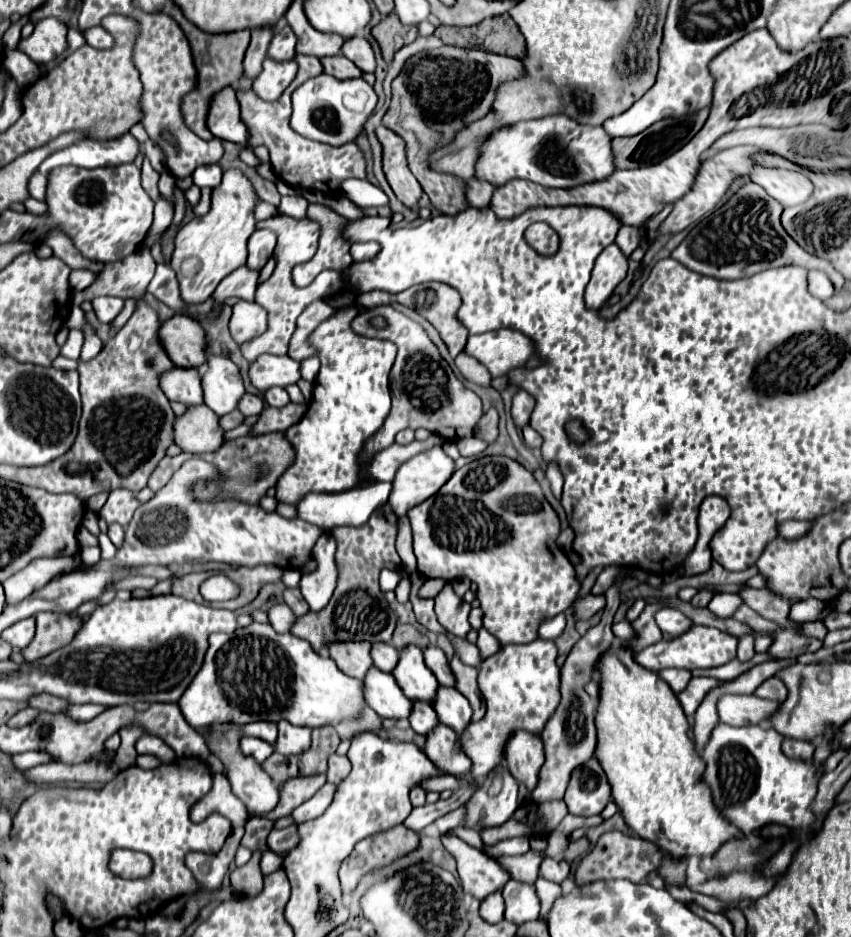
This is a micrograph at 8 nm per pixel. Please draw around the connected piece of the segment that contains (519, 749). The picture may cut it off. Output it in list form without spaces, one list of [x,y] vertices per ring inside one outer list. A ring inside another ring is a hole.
[[[516,732],[506,744],[506,766],[512,776],[522,782],[530,792],[536,788],[540,766],[544,764],[544,746],[540,736],[530,732]]]

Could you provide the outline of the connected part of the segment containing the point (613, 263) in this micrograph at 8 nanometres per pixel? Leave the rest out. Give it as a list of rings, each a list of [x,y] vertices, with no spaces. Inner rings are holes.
[[[618,244],[606,246],[596,258],[592,278],[584,292],[584,304],[590,310],[598,310],[614,292],[618,282],[624,280],[628,270],[628,258],[618,248]]]

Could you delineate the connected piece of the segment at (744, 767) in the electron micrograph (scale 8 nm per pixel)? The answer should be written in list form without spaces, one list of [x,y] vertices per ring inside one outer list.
[[[718,724],[702,752],[706,770],[704,782],[710,788],[712,802],[744,834],[760,830],[766,824],[778,822],[788,828],[812,826],[820,830],[820,818],[810,810],[820,780],[818,764],[794,762],[780,750],[782,734],[770,726],[730,726]]]

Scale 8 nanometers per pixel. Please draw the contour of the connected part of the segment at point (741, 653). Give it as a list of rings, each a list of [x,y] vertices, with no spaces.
[[[744,634],[744,638],[738,638],[738,654],[736,660],[748,662],[754,656],[754,634]]]

